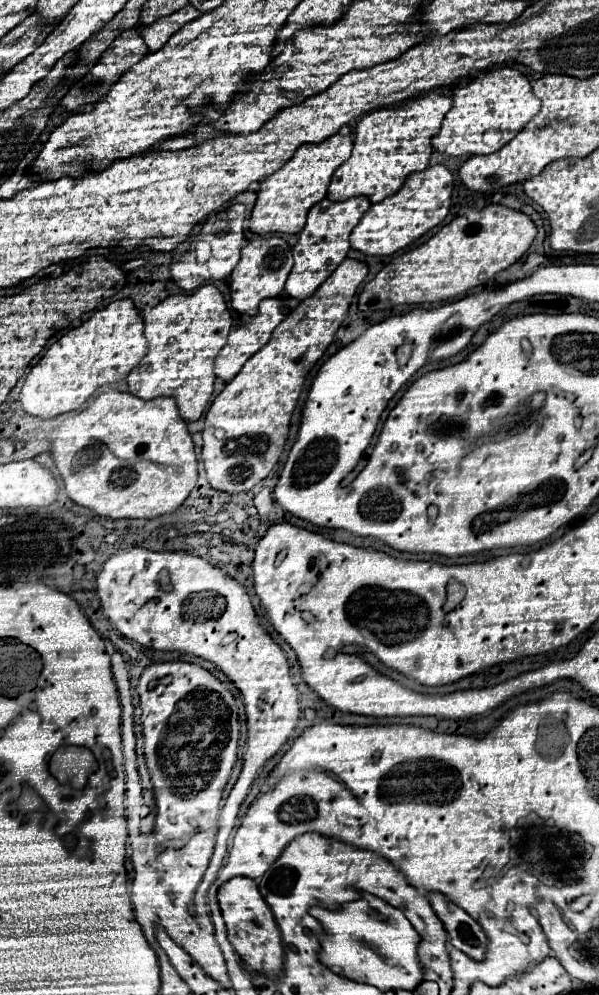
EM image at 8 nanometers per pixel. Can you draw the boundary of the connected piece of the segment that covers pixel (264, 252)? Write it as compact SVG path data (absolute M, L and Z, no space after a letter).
M264 237L254 239L242 249L240 263L230 275L230 293L232 293L232 307L238 313L254 315L258 311L258 305L266 297L278 297L284 291L286 277L292 269L292 251L290 245L282 237Z

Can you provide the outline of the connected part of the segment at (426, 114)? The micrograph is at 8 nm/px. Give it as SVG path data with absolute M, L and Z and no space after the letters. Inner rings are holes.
M440 93L420 95L396 107L386 107L364 115L356 127L354 149L350 159L346 159L332 175L328 187L328 199L344 201L356 195L366 195L370 203L380 203L394 195L406 181L410 173L428 167L432 157L432 137L440 131L444 115L450 111L452 99Z

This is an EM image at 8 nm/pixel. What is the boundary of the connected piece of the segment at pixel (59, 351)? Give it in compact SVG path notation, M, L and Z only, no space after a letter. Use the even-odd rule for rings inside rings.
M120 299L96 311L80 327L62 335L44 357L30 369L20 403L28 415L50 419L84 405L84 401L102 385L126 379L126 375L142 361L148 351L144 323L130 299Z

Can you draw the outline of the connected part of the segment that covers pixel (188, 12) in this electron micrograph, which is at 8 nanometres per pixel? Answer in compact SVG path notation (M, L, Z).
M186 5L182 7L180 11L174 11L172 15L166 15L162 19L158 19L154 25L146 27L146 25L138 25L136 29L140 31L142 39L146 41L148 49L150 51L158 51L176 31L182 29L182 25L186 25L188 21L196 19L200 13L192 7L192 5Z

